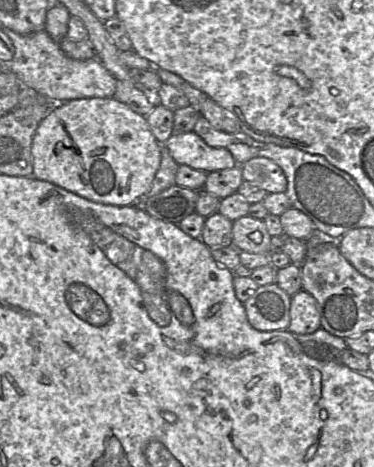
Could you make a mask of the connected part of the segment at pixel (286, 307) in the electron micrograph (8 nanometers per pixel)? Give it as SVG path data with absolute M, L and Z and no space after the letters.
M276 283L259 286L243 304L250 325L259 331L285 330L290 323L291 296Z

